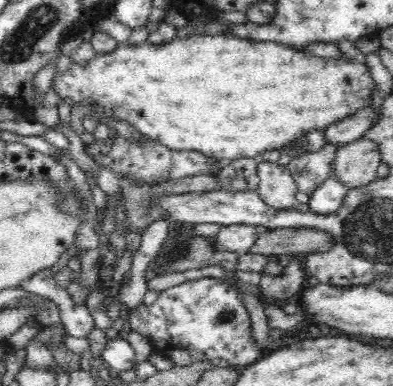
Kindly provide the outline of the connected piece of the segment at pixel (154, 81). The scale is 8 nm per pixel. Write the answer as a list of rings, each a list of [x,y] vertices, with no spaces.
[[[192,34],[186,38],[175,38],[167,44],[150,44],[143,42],[138,46],[129,46],[127,43],[119,43],[113,52],[95,53],[95,57],[87,64],[71,63],[68,70],[55,75],[52,78],[52,87],[55,88],[60,98],[66,98],[72,107],[73,104],[84,104],[92,106],[99,123],[109,124],[114,128],[115,120],[124,120],[131,126],[135,126],[139,132],[149,138],[156,140],[163,146],[178,151],[193,150],[212,156],[214,159],[239,160],[240,158],[259,158],[264,152],[281,148],[283,145],[295,140],[298,136],[307,134],[310,130],[327,128],[338,120],[346,119],[354,112],[360,111],[371,102],[371,98],[377,98],[373,90],[377,90],[375,81],[369,74],[369,67],[363,62],[354,62],[343,55],[343,59],[321,59],[312,53],[303,50],[295,50],[283,44],[273,42],[251,41],[241,39],[231,34],[217,34],[217,36],[201,36]]]

